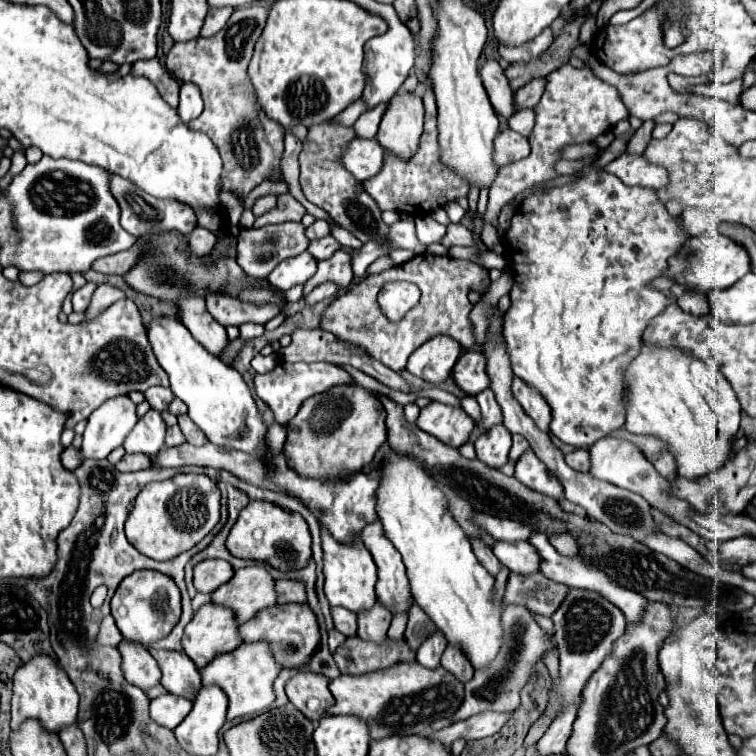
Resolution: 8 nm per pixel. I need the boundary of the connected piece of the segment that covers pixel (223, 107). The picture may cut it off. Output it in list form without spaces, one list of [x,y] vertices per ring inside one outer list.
[[[262,5],[236,9],[228,25],[218,35],[210,39],[174,43],[166,55],[166,69],[174,79],[198,85],[204,99],[204,111],[200,117],[190,121],[188,127],[206,133],[214,141],[224,163],[222,191],[234,193],[240,201],[244,201],[256,185],[268,181],[280,169],[284,153],[286,131],[272,119],[266,119],[266,113],[262,113],[258,103],[254,103],[254,91],[246,79],[246,67],[252,59],[254,43],[264,29],[266,17],[268,9]]]

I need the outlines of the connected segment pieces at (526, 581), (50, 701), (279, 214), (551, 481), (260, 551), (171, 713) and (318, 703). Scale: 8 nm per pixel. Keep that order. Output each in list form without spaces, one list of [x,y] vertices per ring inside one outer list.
[[[510,573],[504,591],[504,601],[508,605],[522,605],[530,613],[542,613],[550,617],[566,597],[566,591],[566,585],[552,581],[542,573]]]
[[[38,655],[30,663],[24,663],[14,675],[14,695],[12,695],[12,719],[10,729],[18,731],[18,727],[26,719],[40,721],[42,729],[48,733],[60,733],[64,727],[76,723],[78,713],[78,693],[64,671],[56,665],[48,655]]]
[[[284,193],[284,195],[278,195],[278,205],[274,209],[266,211],[254,221],[254,227],[264,227],[270,223],[284,223],[284,221],[300,221],[304,213],[306,209],[290,193]]]
[[[526,451],[522,459],[516,463],[516,473],[514,477],[526,485],[532,491],[538,491],[542,495],[548,495],[552,499],[560,499],[564,495],[562,483],[548,471],[548,467],[534,455],[534,451]]]
[[[250,501],[238,515],[234,527],[230,529],[226,547],[234,557],[240,559],[256,559],[266,561],[274,569],[280,571],[298,571],[312,557],[312,539],[308,531],[308,523],[300,513],[284,511],[278,505],[268,501]]]
[[[164,693],[150,701],[150,717],[166,729],[174,729],[188,715],[190,709],[192,701],[172,693]]]
[[[298,671],[290,677],[286,683],[286,695],[290,703],[312,721],[324,717],[324,709],[334,705],[334,697],[328,691],[328,679],[312,671]]]

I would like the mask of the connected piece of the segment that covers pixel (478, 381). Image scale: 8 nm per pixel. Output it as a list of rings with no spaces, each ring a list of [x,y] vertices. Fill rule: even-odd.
[[[464,351],[452,369],[452,377],[468,395],[478,395],[478,391],[488,389],[490,377],[486,373],[486,357],[482,351]]]

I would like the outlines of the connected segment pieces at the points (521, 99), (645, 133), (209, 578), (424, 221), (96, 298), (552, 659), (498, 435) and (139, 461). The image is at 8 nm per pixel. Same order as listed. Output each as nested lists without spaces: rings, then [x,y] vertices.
[[[536,79],[534,83],[528,83],[526,87],[518,89],[514,95],[514,111],[522,109],[534,109],[538,105],[538,99],[544,91],[544,79]]]
[[[644,121],[642,127],[634,133],[634,137],[628,141],[628,153],[632,155],[642,155],[644,149],[648,147],[650,139],[652,139],[652,129],[654,129],[654,121]]]
[[[204,559],[194,567],[194,587],[202,593],[212,593],[220,585],[228,583],[234,575],[234,569],[224,559]]]
[[[432,215],[416,217],[416,237],[418,237],[418,241],[422,241],[424,247],[428,247],[432,243],[440,243],[444,235],[446,235],[446,227],[440,225],[438,221],[434,221]]]
[[[100,285],[100,287],[94,291],[94,295],[92,295],[92,301],[90,301],[88,309],[86,309],[84,321],[96,319],[102,311],[106,311],[112,303],[116,303],[116,301],[122,299],[122,297],[124,297],[124,293],[122,293],[120,289],[110,287],[110,285]]]
[[[556,648],[549,649],[543,657],[545,665],[548,667],[552,680],[555,681],[558,678],[559,673],[559,655]]]
[[[498,425],[494,427],[494,431],[486,431],[486,435],[480,435],[474,443],[476,447],[476,457],[492,467],[492,469],[500,469],[502,465],[508,463],[508,451],[510,451],[510,431],[506,431],[506,427]]]
[[[124,455],[120,459],[120,463],[116,463],[116,469],[122,471],[122,473],[132,473],[132,471],[138,471],[138,469],[146,469],[150,467],[150,459],[146,459],[144,455]]]

